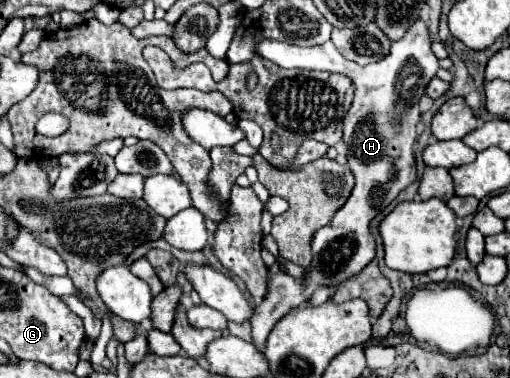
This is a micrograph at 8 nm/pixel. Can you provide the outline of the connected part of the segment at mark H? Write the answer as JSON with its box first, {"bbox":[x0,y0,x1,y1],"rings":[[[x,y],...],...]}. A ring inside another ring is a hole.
{"bbox":[260,20,438,290],"rings":[[[416,20],[412,24],[412,30],[408,30],[408,34],[400,40],[400,42],[392,42],[390,46],[390,54],[382,60],[378,60],[376,64],[368,64],[368,66],[360,66],[352,60],[346,60],[342,54],[336,52],[334,44],[328,40],[326,44],[320,46],[312,46],[312,48],[298,48],[286,42],[262,42],[260,44],[260,56],[264,56],[266,60],[282,66],[282,68],[302,68],[302,70],[330,70],[336,74],[344,74],[348,78],[352,78],[354,84],[354,100],[350,104],[350,110],[344,116],[344,144],[348,146],[348,166],[356,178],[354,190],[350,194],[350,198],[346,200],[346,204],[334,214],[334,218],[330,220],[328,226],[322,226],[314,232],[312,236],[312,264],[306,268],[304,278],[300,278],[300,282],[308,288],[314,290],[318,286],[336,286],[336,284],[344,284],[346,280],[350,280],[354,274],[358,274],[366,264],[370,264],[374,260],[376,254],[376,242],[370,236],[368,224],[370,220],[384,210],[408,184],[412,184],[416,180],[416,166],[414,166],[414,154],[412,154],[412,146],[416,140],[416,124],[420,120],[420,110],[418,110],[418,100],[424,94],[426,84],[430,82],[430,78],[436,74],[438,70],[438,58],[432,54],[430,50],[430,34],[428,28],[424,26],[422,20]]]}

